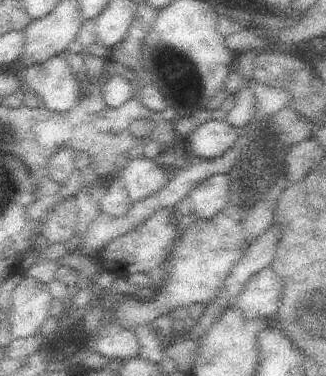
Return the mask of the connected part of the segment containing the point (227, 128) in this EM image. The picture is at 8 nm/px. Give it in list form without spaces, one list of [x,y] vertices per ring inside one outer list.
[[[209,118],[205,123],[194,128],[189,138],[189,156],[199,155],[201,159],[215,159],[225,155],[239,139],[238,128],[227,120]]]

